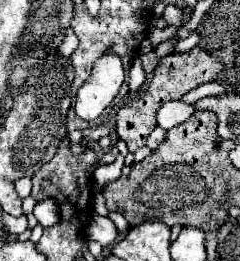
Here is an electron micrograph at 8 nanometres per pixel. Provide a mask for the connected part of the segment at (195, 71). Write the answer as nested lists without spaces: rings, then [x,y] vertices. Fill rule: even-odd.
[[[195,46],[189,54],[169,54],[165,56],[159,66],[155,68],[153,72],[153,78],[139,90],[139,94],[135,94],[133,100],[129,100],[127,106],[123,106],[119,112],[117,112],[117,126],[115,126],[115,132],[119,138],[123,138],[129,146],[129,152],[135,152],[137,148],[145,146],[147,142],[147,136],[151,134],[151,130],[157,126],[155,122],[155,116],[157,116],[157,110],[169,102],[169,100],[179,100],[183,94],[187,94],[189,90],[197,88],[199,84],[205,84],[205,82],[211,82],[215,80],[223,70],[223,64],[217,62],[211,54],[207,54],[205,50],[201,50],[199,46]]]

